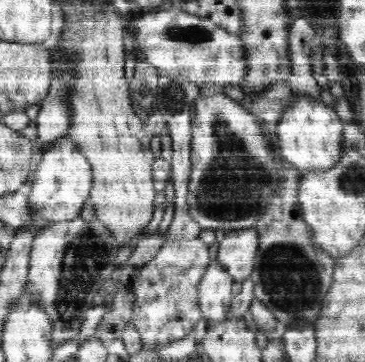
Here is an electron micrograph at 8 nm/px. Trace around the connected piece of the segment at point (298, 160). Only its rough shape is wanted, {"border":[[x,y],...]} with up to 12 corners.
{"border":[[295,95],[274,126],[281,155],[328,172],[344,123],[320,99]]}

